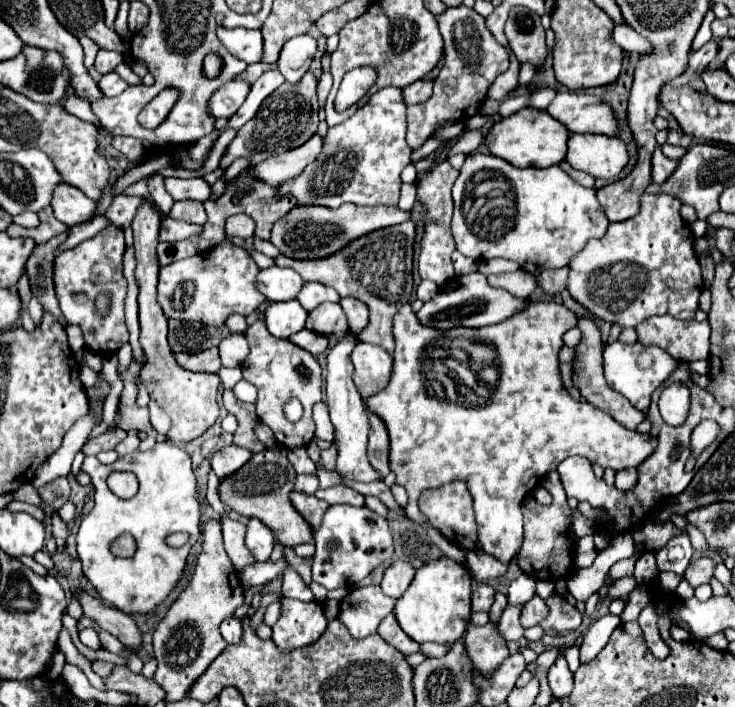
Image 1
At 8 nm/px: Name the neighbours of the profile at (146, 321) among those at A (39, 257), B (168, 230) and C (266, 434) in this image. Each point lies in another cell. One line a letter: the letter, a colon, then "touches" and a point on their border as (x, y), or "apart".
A: apart
B: touches (158, 231)
C: apart

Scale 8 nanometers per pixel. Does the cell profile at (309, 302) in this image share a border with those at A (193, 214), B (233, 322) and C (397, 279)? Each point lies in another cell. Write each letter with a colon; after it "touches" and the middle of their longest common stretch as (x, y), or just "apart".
A: apart
B: apart
C: touches (325, 285)

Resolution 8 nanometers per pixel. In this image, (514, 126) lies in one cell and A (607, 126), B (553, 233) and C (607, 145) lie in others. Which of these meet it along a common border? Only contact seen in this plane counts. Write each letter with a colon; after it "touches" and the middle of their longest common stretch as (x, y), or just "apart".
A: touches (558, 120)
B: touches (519, 166)
C: touches (567, 146)

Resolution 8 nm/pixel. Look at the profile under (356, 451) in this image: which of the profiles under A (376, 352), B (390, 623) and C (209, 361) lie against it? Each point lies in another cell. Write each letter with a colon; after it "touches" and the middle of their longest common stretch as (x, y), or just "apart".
A: touches (352, 373)
B: apart
C: apart

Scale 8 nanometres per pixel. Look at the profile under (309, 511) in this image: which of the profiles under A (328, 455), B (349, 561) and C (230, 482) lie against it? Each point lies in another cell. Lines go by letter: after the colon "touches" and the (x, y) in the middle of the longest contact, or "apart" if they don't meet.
A: apart
B: touches (322, 519)
C: touches (299, 512)

